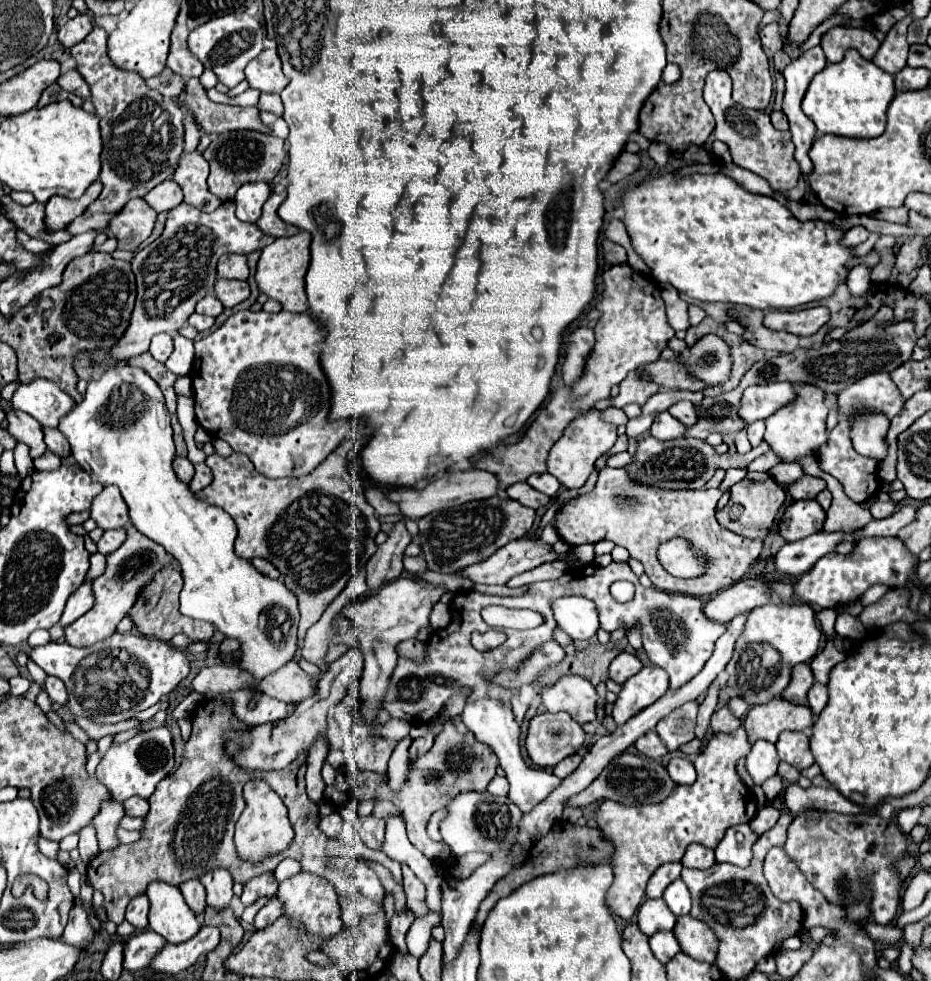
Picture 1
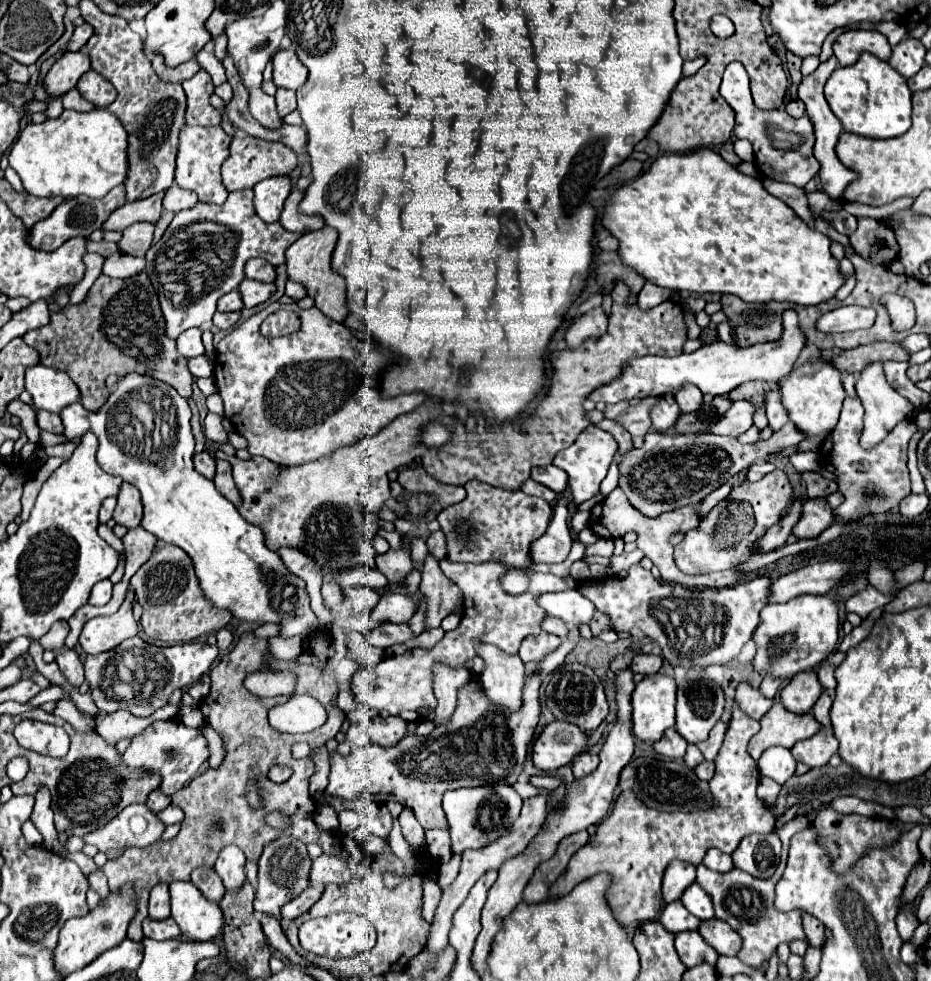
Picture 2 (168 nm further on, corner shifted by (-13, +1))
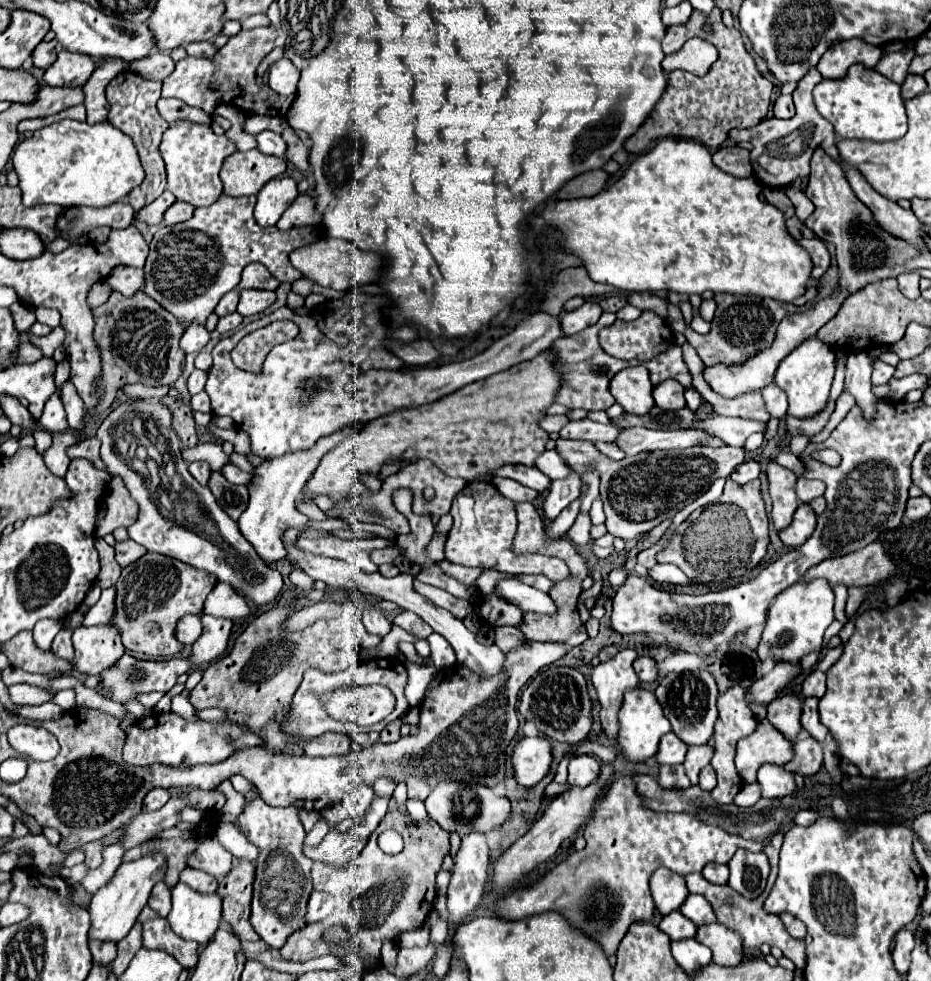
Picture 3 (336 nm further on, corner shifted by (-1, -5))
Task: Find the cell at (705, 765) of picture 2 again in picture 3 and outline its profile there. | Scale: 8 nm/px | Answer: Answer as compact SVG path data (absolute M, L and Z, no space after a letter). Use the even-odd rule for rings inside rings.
M708 765L708 767L704 767L702 771L700 771L700 783L698 783L702 789L706 789L706 791L712 791L714 787L716 787L716 773L714 773L714 769L712 769L712 765Z

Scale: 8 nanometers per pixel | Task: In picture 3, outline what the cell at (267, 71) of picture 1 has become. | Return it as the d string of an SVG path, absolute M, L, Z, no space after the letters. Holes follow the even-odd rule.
M286 57L272 63L272 67L268 71L268 83L270 83L272 91L276 91L278 95L284 95L284 97L296 93L298 79L300 79L300 71Z

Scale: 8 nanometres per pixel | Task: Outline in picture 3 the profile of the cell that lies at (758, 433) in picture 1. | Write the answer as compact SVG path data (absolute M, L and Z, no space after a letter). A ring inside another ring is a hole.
M776 383L766 385L762 389L762 395L764 395L766 407L768 407L768 411L770 411L772 417L780 419L780 417L786 415L786 411L788 411L788 397L786 397L786 393Z

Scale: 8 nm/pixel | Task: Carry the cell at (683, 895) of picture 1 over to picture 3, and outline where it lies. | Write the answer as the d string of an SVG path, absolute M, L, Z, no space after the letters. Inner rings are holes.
M690 895L684 905L680 907L680 911L690 919L694 921L696 925L706 925L706 923L716 923L716 915L714 915L714 909L712 905L700 897L700 895Z

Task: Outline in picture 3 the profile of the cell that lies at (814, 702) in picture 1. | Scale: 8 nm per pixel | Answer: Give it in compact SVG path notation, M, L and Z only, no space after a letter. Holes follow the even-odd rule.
M808 697L804 699L804 709L802 709L802 727L816 739L816 741L824 741L824 737L828 735L828 729L820 723L818 717L818 699Z

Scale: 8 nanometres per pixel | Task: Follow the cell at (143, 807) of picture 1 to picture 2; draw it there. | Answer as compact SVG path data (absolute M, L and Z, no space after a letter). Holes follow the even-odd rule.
M152 791L152 793L148 795L146 807L148 807L150 811L160 813L160 811L164 811L168 805L170 805L170 797L168 797L168 795L164 795L164 793L160 793L160 791Z

